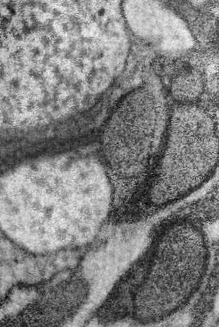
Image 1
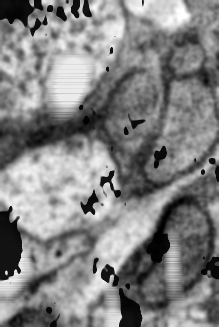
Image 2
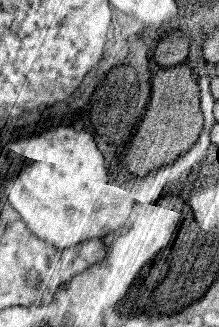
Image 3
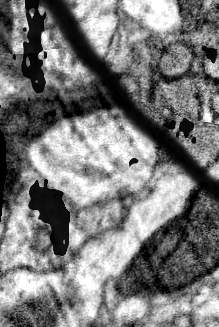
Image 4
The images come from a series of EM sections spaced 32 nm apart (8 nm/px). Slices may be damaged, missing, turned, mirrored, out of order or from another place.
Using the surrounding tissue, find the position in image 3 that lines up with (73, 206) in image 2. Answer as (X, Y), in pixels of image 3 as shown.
(88, 213)

